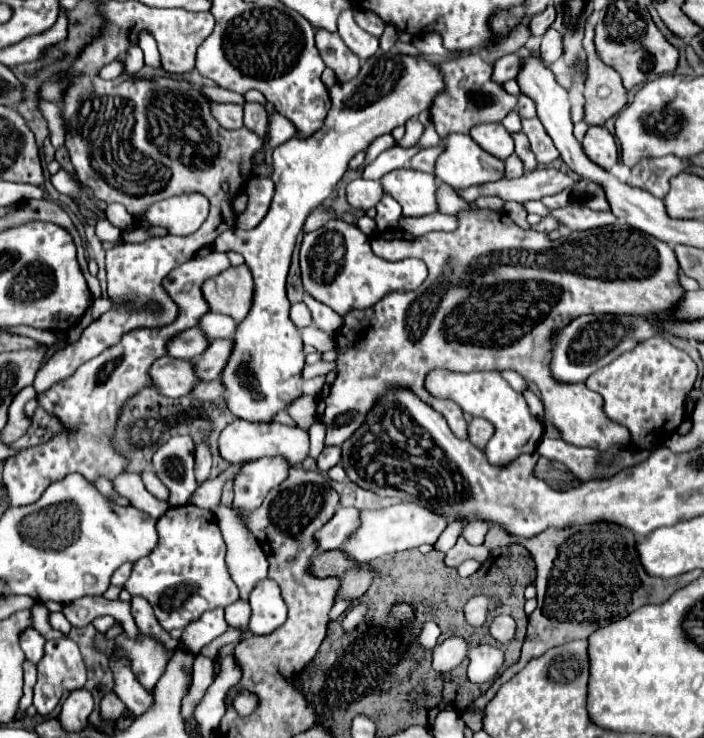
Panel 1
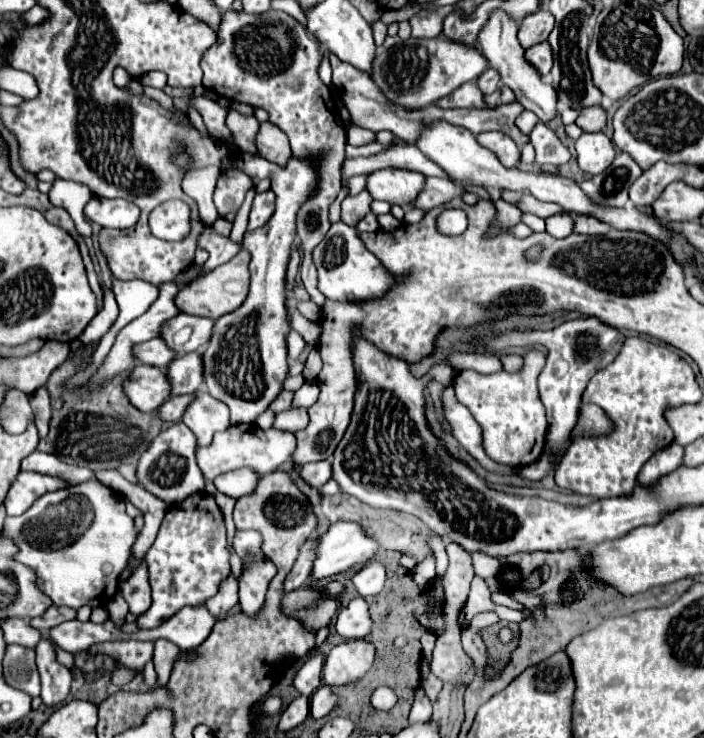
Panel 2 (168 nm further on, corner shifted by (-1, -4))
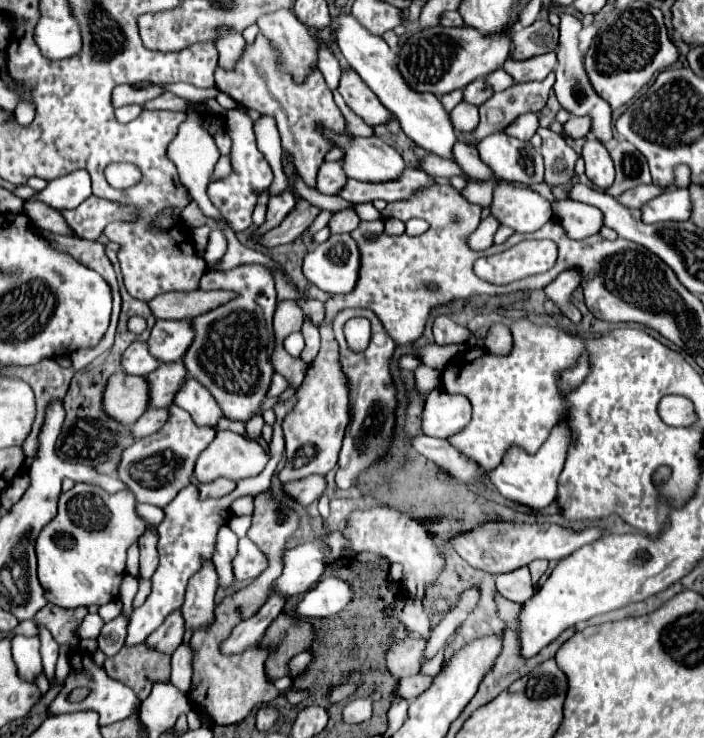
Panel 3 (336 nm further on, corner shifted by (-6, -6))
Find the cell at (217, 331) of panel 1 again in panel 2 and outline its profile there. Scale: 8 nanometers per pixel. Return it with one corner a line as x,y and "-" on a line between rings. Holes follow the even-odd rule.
176,315
168,323
164,323
160,337
174,349
178,355
186,355
190,351
204,351
206,343
210,343
210,331
214,321
206,317
194,315

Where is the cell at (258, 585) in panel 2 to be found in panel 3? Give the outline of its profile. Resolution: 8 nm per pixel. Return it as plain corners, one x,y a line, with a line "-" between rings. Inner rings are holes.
239,539
239,551
233,559
233,575
239,581
255,579
267,569
267,557
259,551
259,547
249,539

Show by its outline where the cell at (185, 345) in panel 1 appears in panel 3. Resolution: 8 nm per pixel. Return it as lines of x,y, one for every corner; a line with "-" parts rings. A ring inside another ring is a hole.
135,341
123,353
123,359
121,359
121,369
127,375
141,375
143,377
157,367
159,367
159,361
147,351
147,343
141,343
141,341

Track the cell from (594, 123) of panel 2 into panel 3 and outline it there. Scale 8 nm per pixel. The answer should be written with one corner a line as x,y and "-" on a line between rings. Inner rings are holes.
569,117
569,121
563,125
563,135
571,139
585,137
591,129
591,121
587,117

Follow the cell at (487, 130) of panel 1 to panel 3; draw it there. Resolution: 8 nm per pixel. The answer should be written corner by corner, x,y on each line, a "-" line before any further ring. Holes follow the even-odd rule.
495,133
485,137
477,145
477,151
481,161
503,181
521,185
543,183
543,157
529,141

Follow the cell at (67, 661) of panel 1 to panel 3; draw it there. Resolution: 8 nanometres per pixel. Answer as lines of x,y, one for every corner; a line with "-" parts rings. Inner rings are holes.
37,625
39,629
39,641
41,641
41,659
43,659
43,671
47,675
47,679
51,681
53,675
55,675
55,663
57,663
57,657
59,657
59,643
53,639
53,635
43,627
43,625

